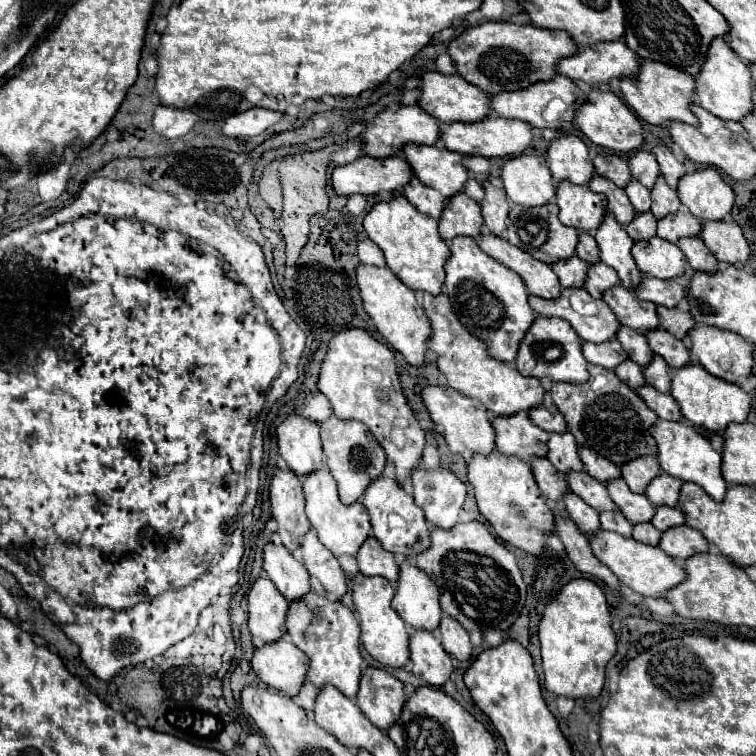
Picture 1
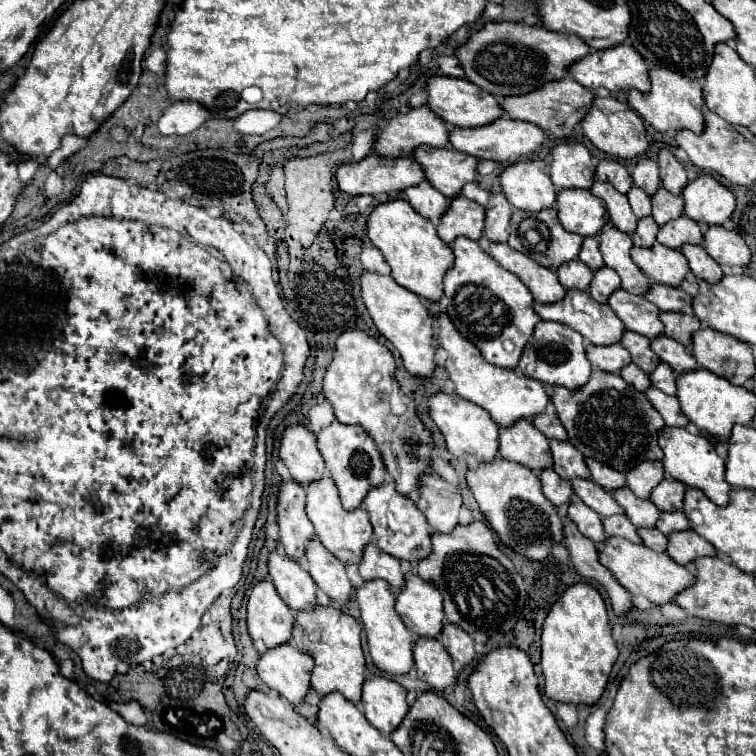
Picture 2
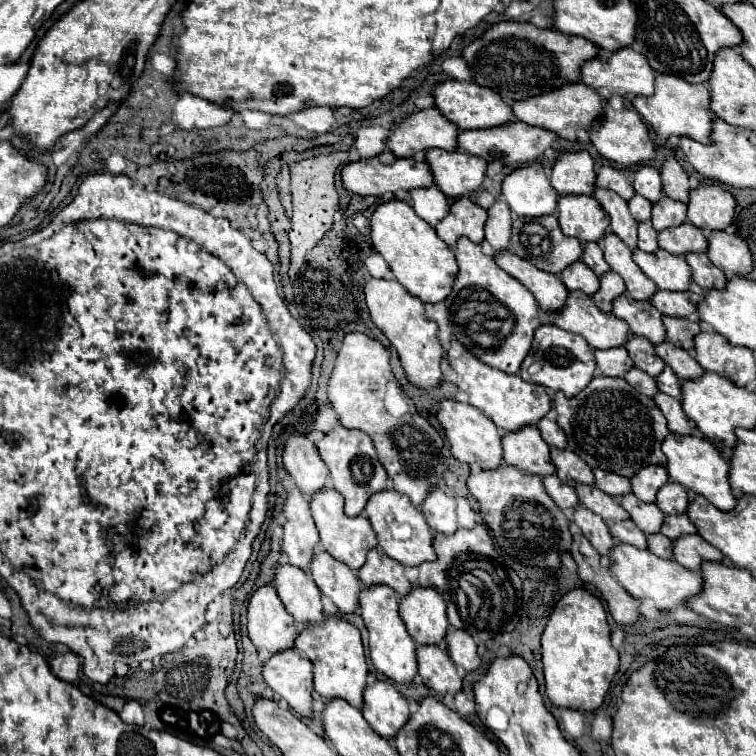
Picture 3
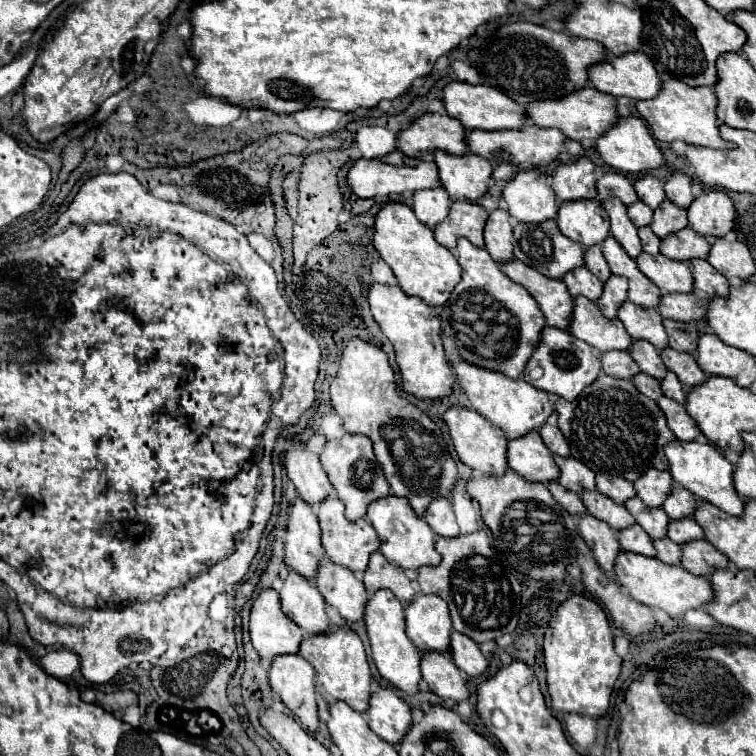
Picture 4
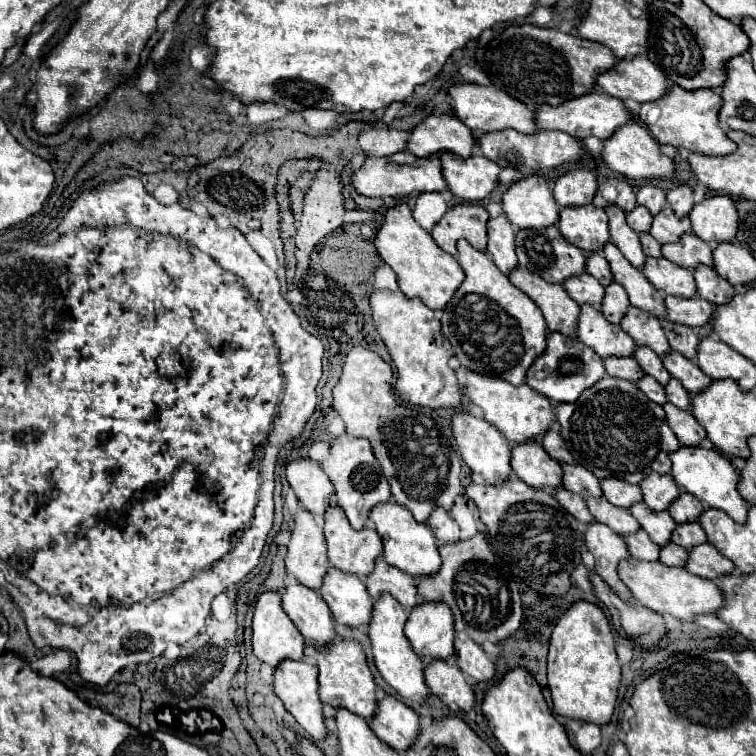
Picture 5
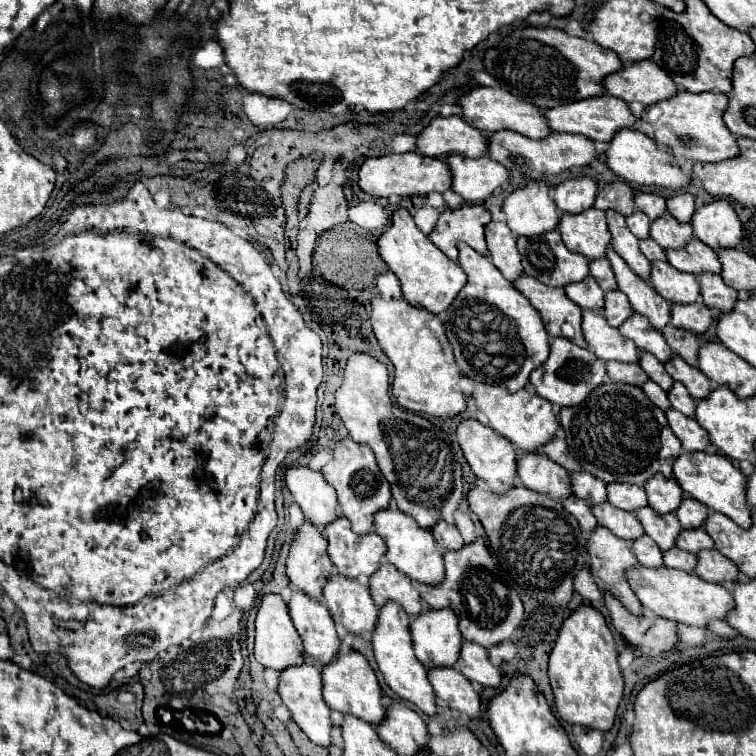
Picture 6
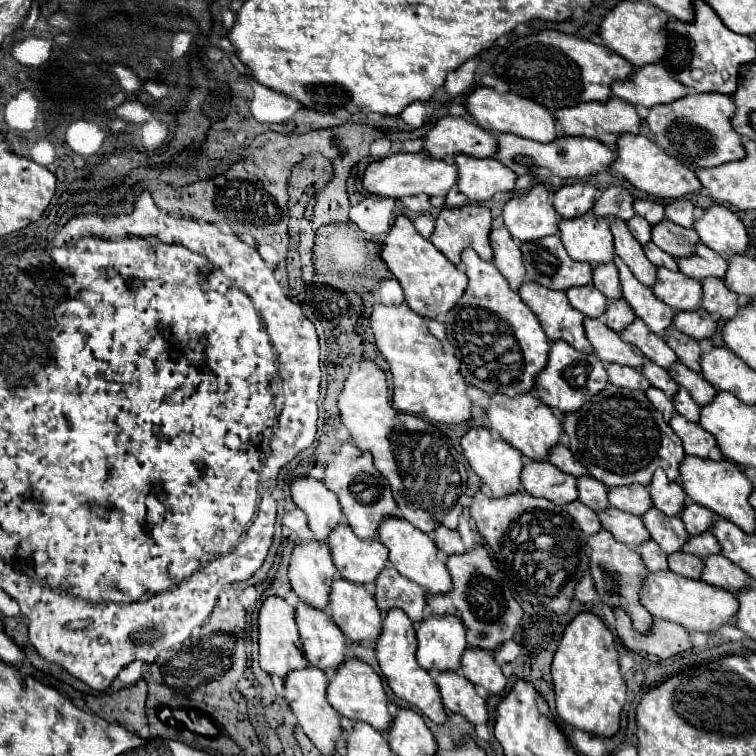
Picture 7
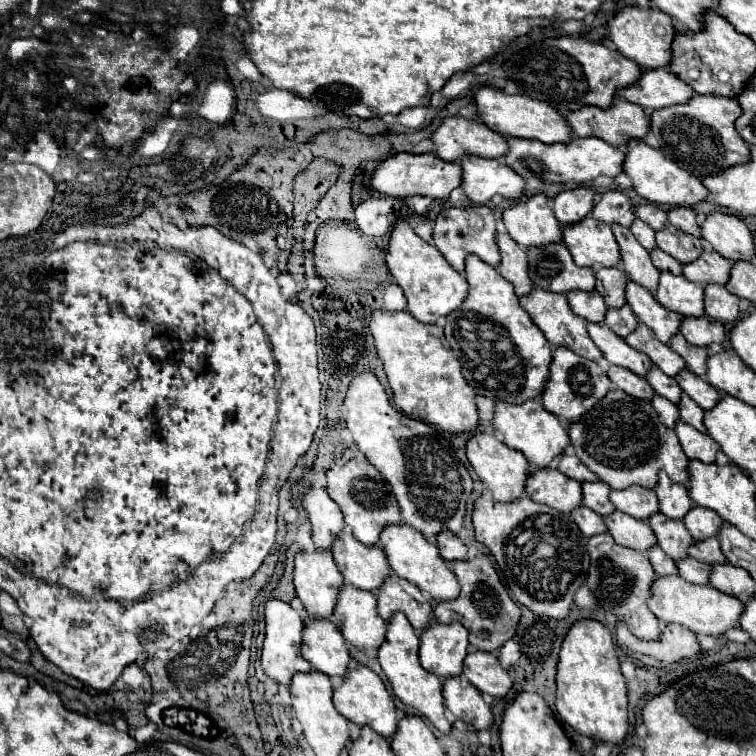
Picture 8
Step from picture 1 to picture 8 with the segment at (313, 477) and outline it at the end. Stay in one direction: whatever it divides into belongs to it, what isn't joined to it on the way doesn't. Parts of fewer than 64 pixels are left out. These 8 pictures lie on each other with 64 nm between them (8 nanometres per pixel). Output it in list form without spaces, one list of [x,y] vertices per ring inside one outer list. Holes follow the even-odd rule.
[[[342,530],[332,546],[334,562],[346,584],[362,590],[378,590],[382,580],[390,574],[384,550],[374,544],[366,546],[354,538],[350,530]]]

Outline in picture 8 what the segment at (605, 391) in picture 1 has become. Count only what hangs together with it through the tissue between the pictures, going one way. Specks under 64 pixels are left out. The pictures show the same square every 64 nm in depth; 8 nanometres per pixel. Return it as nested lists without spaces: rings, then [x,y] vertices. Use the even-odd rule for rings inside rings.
[[[610,390],[578,422],[570,424],[568,436],[574,454],[582,464],[586,464],[598,480],[606,482],[610,488],[628,488],[632,484],[654,488],[658,470],[662,468],[670,480],[686,484],[688,458],[682,452],[676,432],[660,422],[650,400],[634,398],[622,390]]]

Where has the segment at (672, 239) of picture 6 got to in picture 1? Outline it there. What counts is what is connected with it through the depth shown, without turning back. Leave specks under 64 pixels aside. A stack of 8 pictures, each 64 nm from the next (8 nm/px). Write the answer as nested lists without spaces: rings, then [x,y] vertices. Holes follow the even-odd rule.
[[[658,176],[654,188],[652,188],[652,214],[660,220],[662,216],[670,214],[670,212],[678,212],[680,210],[680,200],[676,190],[672,190],[666,180],[662,180],[662,176]]]

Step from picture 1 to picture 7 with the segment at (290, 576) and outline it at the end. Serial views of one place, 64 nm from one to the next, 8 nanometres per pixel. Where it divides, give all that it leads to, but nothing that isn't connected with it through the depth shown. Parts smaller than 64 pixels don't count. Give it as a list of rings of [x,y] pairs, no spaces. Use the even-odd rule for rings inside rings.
[[[300,600],[296,604],[296,624],[298,624],[300,638],[302,638],[304,656],[312,666],[318,666],[320,670],[332,670],[344,660],[346,640],[344,640],[340,628],[332,622],[332,618],[326,610],[318,610],[318,608],[314,608],[314,606]]]

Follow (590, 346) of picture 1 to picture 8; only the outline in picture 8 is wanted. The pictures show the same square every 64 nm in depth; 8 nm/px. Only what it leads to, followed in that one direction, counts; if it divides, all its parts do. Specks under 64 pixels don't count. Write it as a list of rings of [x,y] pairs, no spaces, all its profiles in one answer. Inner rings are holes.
[[[610,366],[608,368],[608,378],[612,380],[612,384],[632,396],[638,398],[650,398],[652,396],[652,386],[648,384],[648,380],[644,380],[642,376],[622,368],[622,366]]]

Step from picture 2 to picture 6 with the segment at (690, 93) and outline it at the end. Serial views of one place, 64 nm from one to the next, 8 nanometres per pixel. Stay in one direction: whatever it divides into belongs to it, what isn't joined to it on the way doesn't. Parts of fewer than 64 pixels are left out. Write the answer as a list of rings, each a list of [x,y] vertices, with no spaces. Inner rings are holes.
[[[680,90],[676,96],[656,102],[642,112],[642,120],[652,124],[656,142],[674,150],[674,156],[682,156],[698,162],[720,162],[738,154],[738,144],[732,132],[722,122],[722,112],[728,106],[728,96],[722,92],[698,92],[690,94]]]

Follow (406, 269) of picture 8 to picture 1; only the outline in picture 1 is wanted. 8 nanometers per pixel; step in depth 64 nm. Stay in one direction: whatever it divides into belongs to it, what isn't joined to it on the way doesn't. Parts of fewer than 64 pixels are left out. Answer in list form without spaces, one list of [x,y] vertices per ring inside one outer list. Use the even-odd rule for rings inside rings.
[[[404,196],[390,202],[378,202],[364,218],[364,230],[376,242],[386,258],[386,266],[412,290],[438,294],[444,284],[444,262],[448,260],[448,244],[438,234],[438,220],[418,212]]]

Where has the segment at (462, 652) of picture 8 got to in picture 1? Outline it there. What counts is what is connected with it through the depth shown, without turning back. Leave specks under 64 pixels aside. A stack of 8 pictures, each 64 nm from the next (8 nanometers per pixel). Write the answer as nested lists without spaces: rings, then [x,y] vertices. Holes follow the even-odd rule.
[[[404,560],[400,564],[396,596],[392,600],[392,608],[400,614],[400,618],[414,630],[434,632],[442,618],[438,600],[440,592],[432,578],[412,562]]]

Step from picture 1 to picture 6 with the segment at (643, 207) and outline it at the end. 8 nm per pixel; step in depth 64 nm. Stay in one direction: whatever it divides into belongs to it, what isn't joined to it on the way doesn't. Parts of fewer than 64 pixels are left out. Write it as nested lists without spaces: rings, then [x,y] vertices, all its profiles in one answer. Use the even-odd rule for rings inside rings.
[[[636,210],[632,216],[626,218],[626,224],[628,224],[628,228],[630,228],[638,238],[648,238],[648,232],[650,232],[650,218],[648,218],[644,212]]]

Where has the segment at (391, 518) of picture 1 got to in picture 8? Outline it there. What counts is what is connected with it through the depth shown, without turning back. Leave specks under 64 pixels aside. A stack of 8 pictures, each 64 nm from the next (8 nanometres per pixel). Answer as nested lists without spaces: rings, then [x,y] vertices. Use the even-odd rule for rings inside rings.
[[[390,524],[380,534],[380,546],[384,548],[384,552],[388,556],[390,568],[400,578],[416,584],[432,600],[440,602],[440,600],[452,600],[458,596],[460,584],[458,584],[454,572],[450,570],[450,564],[440,558],[436,544],[432,544],[426,536],[422,536],[422,532],[410,528],[408,524]]]

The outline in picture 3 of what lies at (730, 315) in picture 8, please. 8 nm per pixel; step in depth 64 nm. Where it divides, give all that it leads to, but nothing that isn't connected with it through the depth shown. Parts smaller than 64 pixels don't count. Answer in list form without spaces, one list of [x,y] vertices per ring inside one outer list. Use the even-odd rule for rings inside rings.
[[[688,252],[684,258],[692,268],[692,280],[700,288],[724,288],[726,276],[710,262],[706,252]]]

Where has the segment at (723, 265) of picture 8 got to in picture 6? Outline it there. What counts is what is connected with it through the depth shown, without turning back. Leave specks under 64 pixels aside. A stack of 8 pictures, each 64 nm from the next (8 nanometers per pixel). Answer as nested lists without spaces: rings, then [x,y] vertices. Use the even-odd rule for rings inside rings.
[[[698,238],[688,240],[688,244],[684,248],[678,250],[664,250],[668,262],[682,270],[682,272],[690,272],[690,274],[702,274],[702,272],[720,272],[720,264],[718,264],[718,256],[716,250],[712,250],[708,244],[700,242]]]

